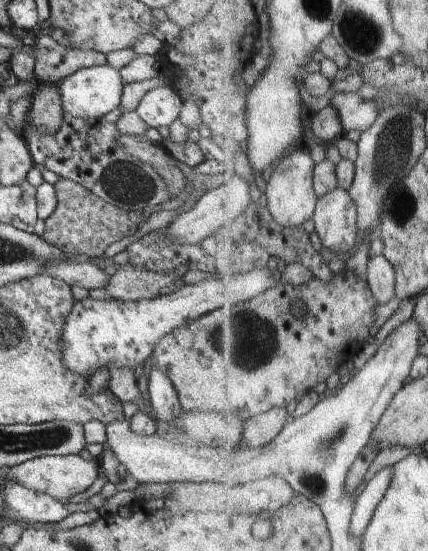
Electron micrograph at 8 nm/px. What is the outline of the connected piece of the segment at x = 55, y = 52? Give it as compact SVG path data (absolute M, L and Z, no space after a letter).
M50 35L38 37L33 52L36 65L30 78L39 85L57 85L78 69L107 64L104 53L64 47Z

